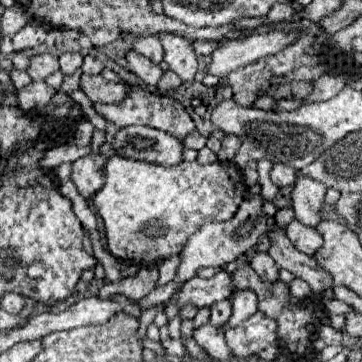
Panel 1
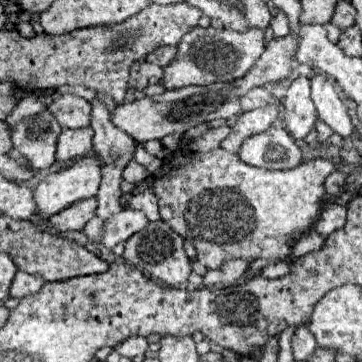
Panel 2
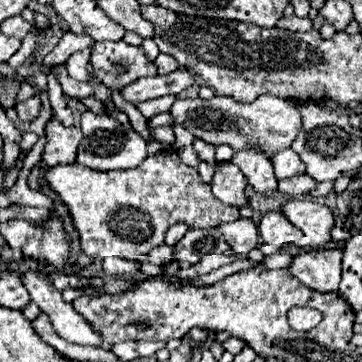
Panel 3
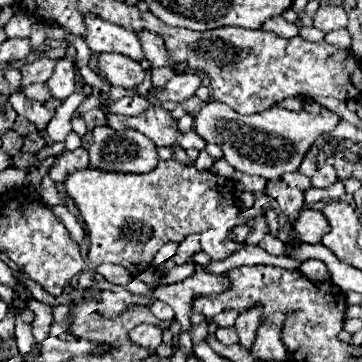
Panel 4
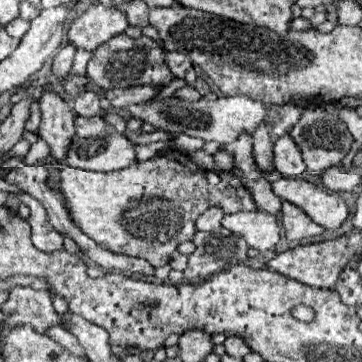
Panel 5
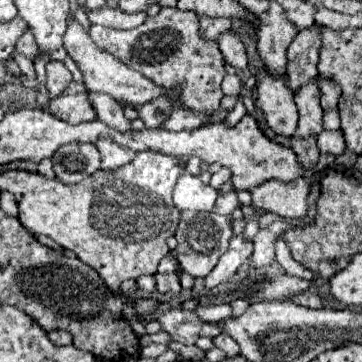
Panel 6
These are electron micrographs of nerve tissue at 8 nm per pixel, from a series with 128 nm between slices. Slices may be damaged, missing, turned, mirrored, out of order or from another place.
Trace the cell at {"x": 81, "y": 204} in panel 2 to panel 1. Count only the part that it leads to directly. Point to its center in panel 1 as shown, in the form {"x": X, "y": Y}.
{"x": 307, "y": 239}

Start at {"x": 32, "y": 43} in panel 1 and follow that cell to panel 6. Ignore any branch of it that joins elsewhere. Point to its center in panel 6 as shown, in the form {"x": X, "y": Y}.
{"x": 3, "y": 37}

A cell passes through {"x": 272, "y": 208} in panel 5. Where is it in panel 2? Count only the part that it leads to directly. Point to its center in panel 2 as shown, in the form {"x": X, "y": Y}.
{"x": 92, "y": 232}

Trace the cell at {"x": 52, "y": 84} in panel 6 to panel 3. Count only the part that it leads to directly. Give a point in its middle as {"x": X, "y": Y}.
{"x": 62, "y": 142}

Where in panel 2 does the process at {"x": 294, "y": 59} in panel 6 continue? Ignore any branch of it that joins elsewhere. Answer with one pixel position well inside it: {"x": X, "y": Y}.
{"x": 75, "y": 112}

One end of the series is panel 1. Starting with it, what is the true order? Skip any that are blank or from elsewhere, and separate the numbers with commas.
1, 4, 3, 5, 2, 6

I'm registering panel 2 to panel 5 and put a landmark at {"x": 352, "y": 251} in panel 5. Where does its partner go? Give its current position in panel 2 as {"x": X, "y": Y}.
{"x": 19, "y": 252}

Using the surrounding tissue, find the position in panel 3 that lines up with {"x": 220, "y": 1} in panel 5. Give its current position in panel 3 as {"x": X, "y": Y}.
{"x": 217, "y": 0}

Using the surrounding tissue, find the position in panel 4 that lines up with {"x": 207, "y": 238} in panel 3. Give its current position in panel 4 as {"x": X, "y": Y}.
{"x": 231, "y": 231}

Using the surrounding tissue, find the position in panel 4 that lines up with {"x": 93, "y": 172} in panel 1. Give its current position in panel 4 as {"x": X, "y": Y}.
{"x": 82, "y": 179}

